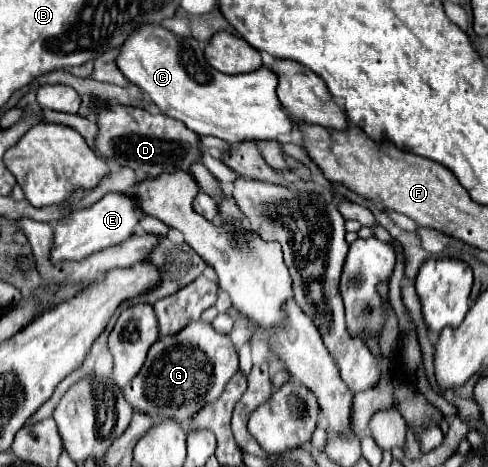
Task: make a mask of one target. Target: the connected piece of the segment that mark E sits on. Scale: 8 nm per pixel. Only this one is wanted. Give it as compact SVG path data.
M108 193L92 207L74 211L72 217L62 219L54 225L54 241L52 241L52 251L50 251L52 263L58 265L62 261L80 261L92 255L94 251L102 251L106 247L122 243L134 233L134 227L142 215L144 213L138 211L136 201L122 193Z

